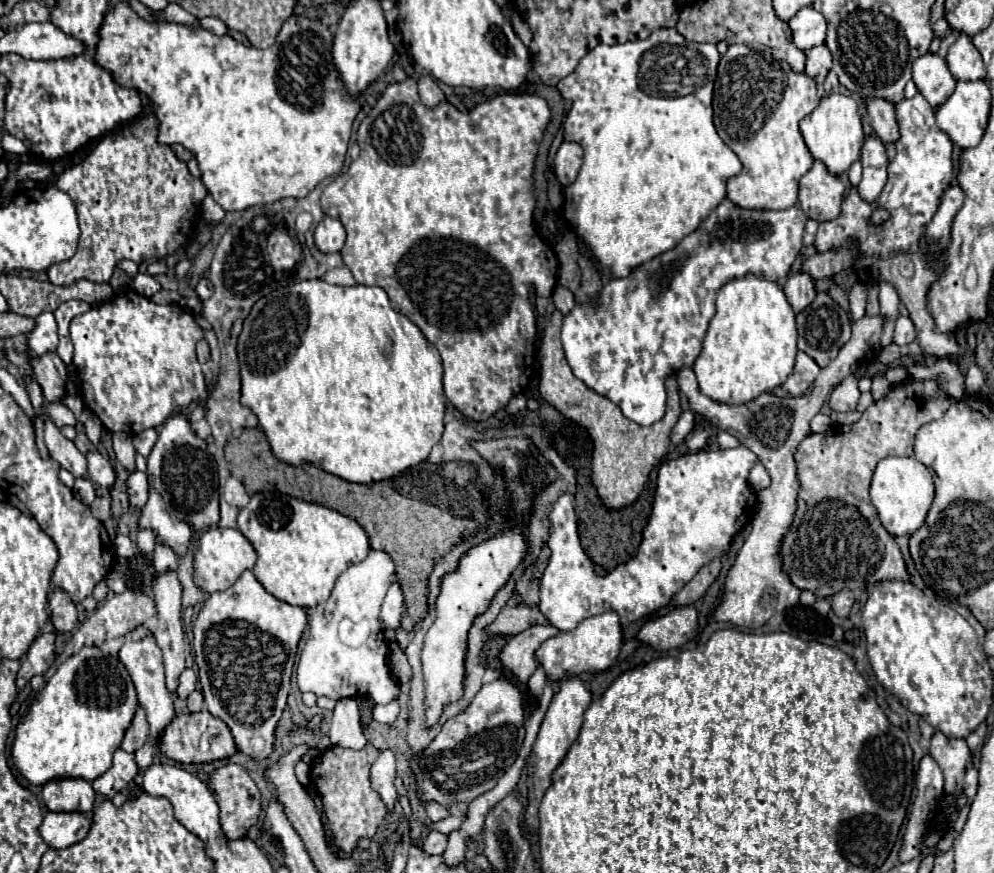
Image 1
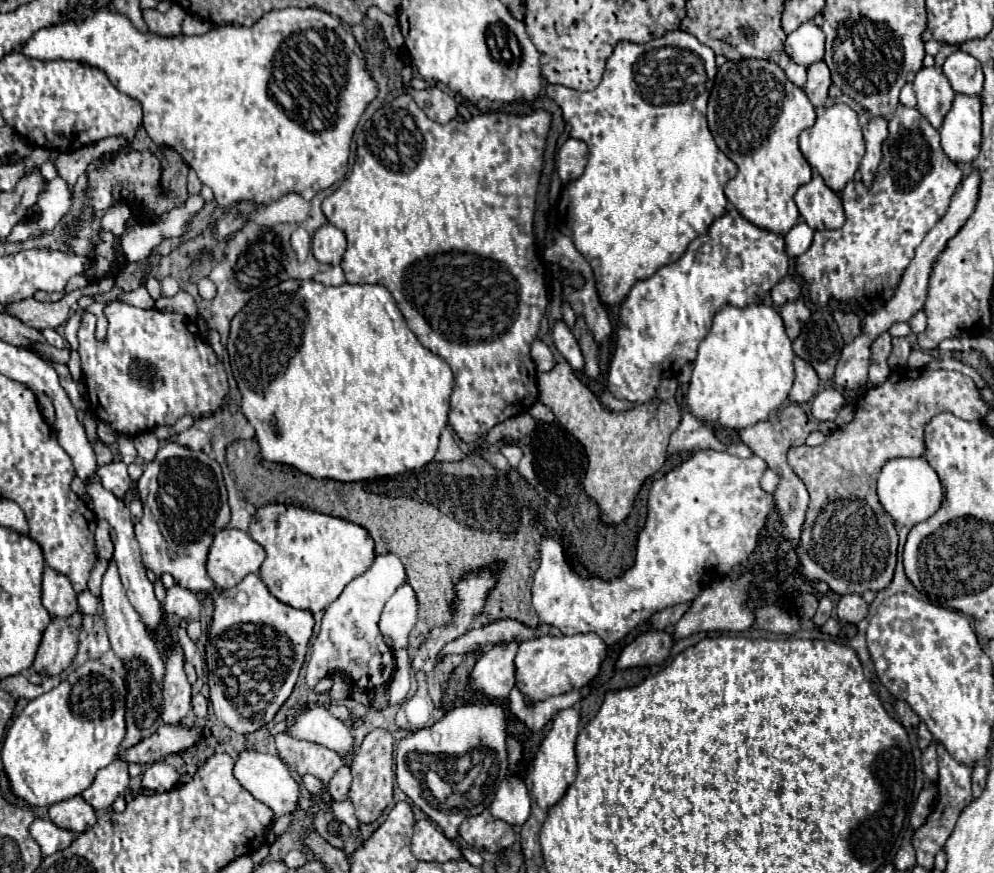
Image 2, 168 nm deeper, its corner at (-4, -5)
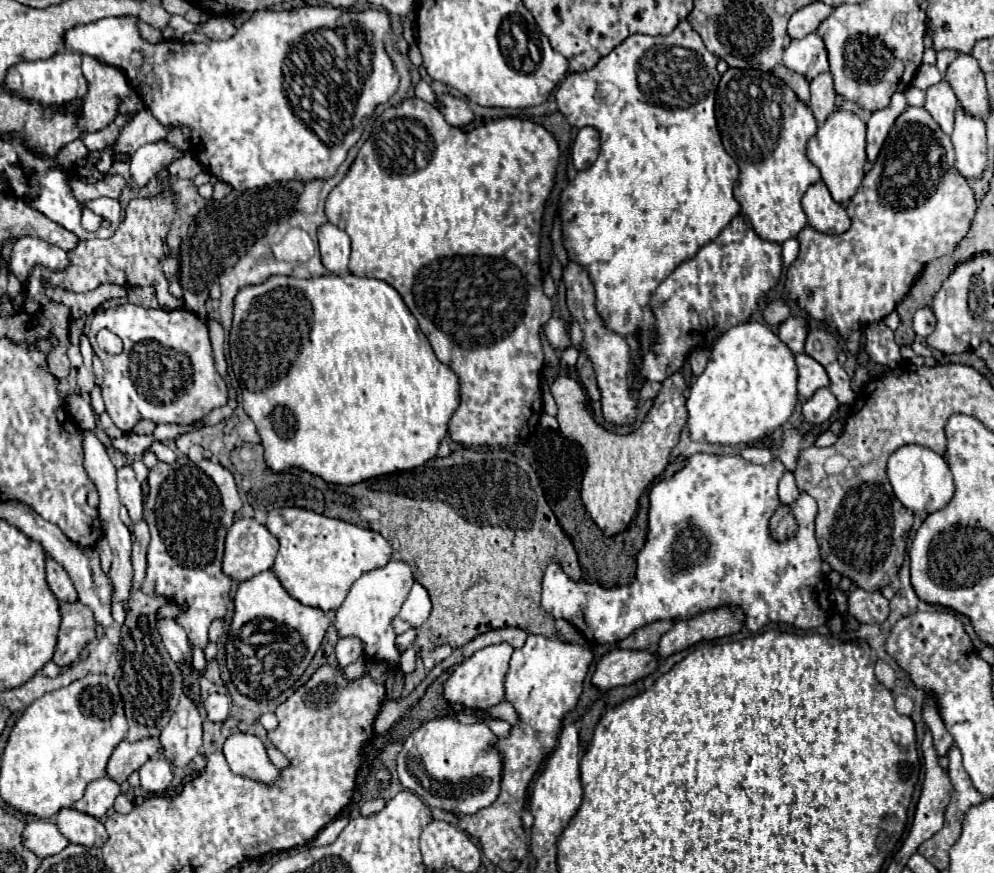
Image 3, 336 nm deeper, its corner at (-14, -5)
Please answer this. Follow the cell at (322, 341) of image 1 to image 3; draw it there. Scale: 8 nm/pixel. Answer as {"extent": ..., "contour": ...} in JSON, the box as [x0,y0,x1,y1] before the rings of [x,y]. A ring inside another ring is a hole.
{"extent":[230,275,460,485],"contour":[[[322,275],[310,279],[294,279],[294,277],[268,277],[260,285],[246,285],[234,297],[234,321],[230,331],[230,361],[232,371],[240,379],[242,385],[242,407],[248,417],[254,421],[258,435],[264,447],[264,461],[272,471],[284,471],[288,467],[300,467],[312,475],[322,477],[326,483],[336,485],[356,485],[360,481],[414,469],[428,459],[436,457],[438,445],[448,433],[448,421],[454,415],[460,403],[460,387],[456,373],[438,361],[434,355],[426,335],[420,331],[418,321],[412,317],[402,297],[394,287],[380,279],[356,277],[356,275]]]}

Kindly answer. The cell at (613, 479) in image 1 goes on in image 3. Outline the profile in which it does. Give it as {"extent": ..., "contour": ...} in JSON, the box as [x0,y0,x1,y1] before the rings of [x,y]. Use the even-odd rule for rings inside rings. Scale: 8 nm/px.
{"extent":[552,377,686,537],"contour":[[[558,377],[552,383],[552,397],[558,405],[558,423],[560,423],[560,433],[584,449],[586,455],[586,471],[582,477],[582,487],[580,487],[580,497],[582,503],[592,517],[592,521],[602,529],[606,537],[612,537],[628,527],[632,521],[638,499],[646,491],[646,487],[652,483],[654,477],[658,477],[666,465],[672,447],[678,443],[680,431],[686,425],[686,413],[682,407],[682,391],[676,389],[674,381],[666,381],[666,415],[672,417],[646,417],[644,423],[628,435],[616,435],[612,431],[602,429],[600,425],[594,423],[592,415],[586,411],[586,397],[578,381],[570,377]]]}

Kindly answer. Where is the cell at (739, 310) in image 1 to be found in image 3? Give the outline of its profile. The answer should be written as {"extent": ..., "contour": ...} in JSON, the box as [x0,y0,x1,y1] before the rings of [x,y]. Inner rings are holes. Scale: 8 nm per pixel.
{"extent":[686,321,796,445],"contour":[[[748,321],[730,327],[712,347],[704,373],[686,399],[688,433],[692,441],[712,445],[748,445],[782,427],[792,415],[796,393],[796,363],[792,351],[764,323]]]}

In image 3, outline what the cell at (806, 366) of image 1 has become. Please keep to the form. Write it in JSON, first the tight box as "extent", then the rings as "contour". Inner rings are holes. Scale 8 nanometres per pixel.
{"extent":[796,353,830,401],"contour":[[[806,353],[796,355],[796,367],[798,367],[798,397],[802,401],[812,397],[816,389],[830,385],[826,369],[810,355]]]}

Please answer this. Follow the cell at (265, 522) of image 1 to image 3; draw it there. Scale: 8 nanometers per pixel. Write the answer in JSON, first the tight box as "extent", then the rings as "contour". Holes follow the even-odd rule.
{"extent":[266,507,392,611],"contour":[[[300,507],[272,509],[266,527],[280,541],[280,551],[272,565],[278,581],[294,599],[322,611],[338,609],[352,583],[360,575],[384,567],[392,555],[390,543],[380,533]]]}

